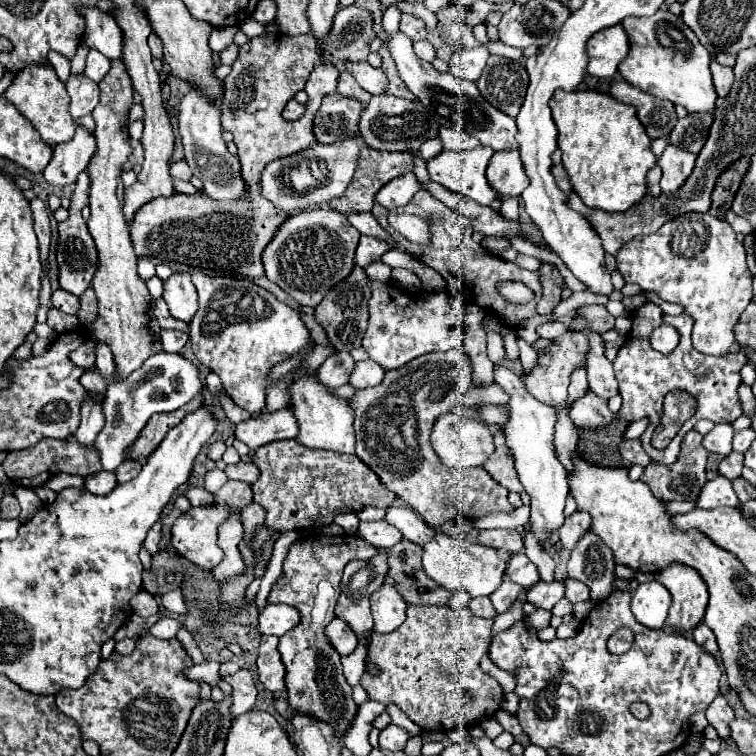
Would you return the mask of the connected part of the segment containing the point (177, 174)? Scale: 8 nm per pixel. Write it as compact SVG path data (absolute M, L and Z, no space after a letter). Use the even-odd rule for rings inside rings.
M179 161L179 163L171 163L171 175L175 179L183 179L183 181L191 181L191 169L185 161Z

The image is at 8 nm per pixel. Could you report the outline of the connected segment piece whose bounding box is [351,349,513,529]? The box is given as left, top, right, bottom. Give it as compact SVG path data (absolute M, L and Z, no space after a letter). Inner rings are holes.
M459 349L453 351L437 351L427 353L419 359L413 359L407 363L407 367L401 367L399 371L387 371L385 379L365 391L359 391L355 397L351 397L355 409L355 435L357 435L357 457L363 459L387 485L397 497L401 497L411 509L415 509L423 521L427 521L431 527L441 527L445 521L461 516L478 519L491 515L491 513L513 513L513 505L507 501L509 491L495 483L483 467L475 469L453 469L441 463L439 455L435 453L429 437L435 425L435 419L439 415L447 413L463 393L467 393L471 387L471 365L467 361L467 355Z

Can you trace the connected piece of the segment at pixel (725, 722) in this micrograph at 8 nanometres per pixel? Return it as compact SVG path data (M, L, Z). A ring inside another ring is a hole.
M717 695L715 701L707 707L705 711L709 725L713 725L719 733L721 739L731 739L731 729L729 723L735 719L735 711L729 707L727 699L723 695Z

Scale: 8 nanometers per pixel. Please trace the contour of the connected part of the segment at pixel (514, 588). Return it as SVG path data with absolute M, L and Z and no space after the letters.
M505 579L505 581L491 593L491 601L493 601L493 607L497 609L497 613L507 611L507 609L513 605L513 601L521 595L521 591L523 591L523 587L521 587L519 583Z

